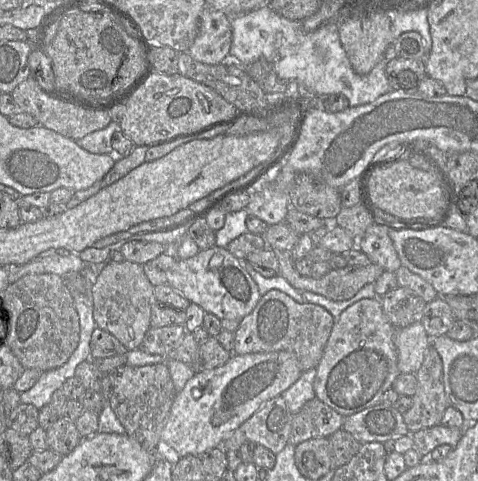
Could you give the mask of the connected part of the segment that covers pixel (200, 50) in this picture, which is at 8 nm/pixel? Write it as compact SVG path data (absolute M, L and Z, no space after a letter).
M206 6L198 34L187 52L196 61L216 65L229 54L231 42L231 18L222 11Z

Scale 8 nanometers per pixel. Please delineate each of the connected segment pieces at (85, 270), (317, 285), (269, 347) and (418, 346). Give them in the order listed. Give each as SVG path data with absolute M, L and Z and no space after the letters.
M49 251L43 255L38 255L27 263L9 266L7 284L9 285L28 274L57 274L59 276L66 276L79 273L90 281L90 287L92 287L104 266L105 263L88 264L81 260L78 253L75 252Z
M272 249L279 262L280 276L299 291L309 291L334 301L348 300L366 284L374 283L384 271L380 266L368 262L365 265L346 265L333 269L319 279L301 276L294 267L290 252Z
M272 289L262 295L253 311L240 321L237 330L234 332L233 354L288 351L297 358L301 371L306 372L318 366L334 322L334 317L325 308L310 303L300 304L287 294Z
M416 322L395 330L395 345L398 352L400 373L415 374L421 367L426 349L431 344L423 324Z

